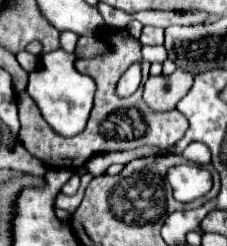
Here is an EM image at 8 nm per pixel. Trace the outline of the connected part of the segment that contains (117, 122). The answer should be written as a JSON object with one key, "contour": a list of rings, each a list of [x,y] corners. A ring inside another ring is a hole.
{"contour":[[[111,35],[111,53],[109,55],[77,61],[77,69],[81,73],[89,75],[97,83],[95,105],[93,105],[93,111],[91,111],[91,117],[87,121],[85,131],[81,131],[75,137],[57,135],[45,123],[45,119],[43,119],[39,107],[35,105],[35,101],[29,99],[27,93],[23,93],[17,99],[20,122],[19,141],[23,143],[23,147],[31,155],[35,155],[47,167],[53,167],[53,169],[63,169],[63,167],[79,169],[79,167],[83,167],[83,163],[91,155],[107,153],[107,151],[127,151],[127,149],[135,149],[135,147],[141,147],[141,145],[157,145],[157,147],[163,147],[163,149],[173,147],[185,135],[189,123],[185,115],[181,115],[181,112],[177,109],[153,113],[143,103],[143,87],[150,76],[150,66],[151,64],[143,61],[143,57],[141,57],[139,41],[135,41],[135,39],[121,41],[121,39],[117,39],[117,35]],[[129,63],[141,63],[142,81],[139,89],[131,97],[119,99],[115,95],[115,85],[117,85],[119,77],[123,75],[123,71],[129,67]]]}

